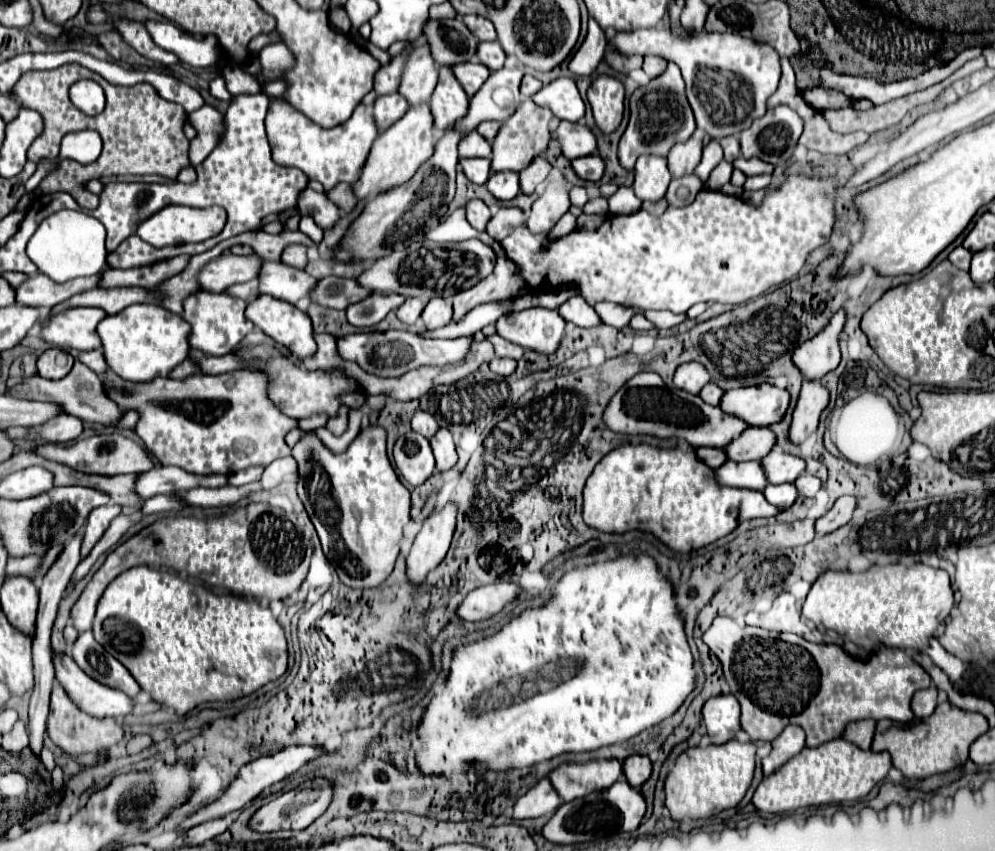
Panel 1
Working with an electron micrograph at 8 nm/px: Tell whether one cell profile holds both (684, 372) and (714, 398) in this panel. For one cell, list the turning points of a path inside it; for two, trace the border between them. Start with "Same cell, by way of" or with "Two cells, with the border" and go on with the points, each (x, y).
Two cells, with the border (698, 395), (700, 393), (700, 390), (702, 390), (702, 388), (706, 384), (708, 384), (708, 382), (711, 382), (713, 379)

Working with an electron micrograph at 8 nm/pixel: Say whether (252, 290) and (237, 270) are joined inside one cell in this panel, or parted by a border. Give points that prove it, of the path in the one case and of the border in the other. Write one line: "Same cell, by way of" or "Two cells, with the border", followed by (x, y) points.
Two cells, with the border (226, 291), (226, 288), (229, 288), (230, 286), (232, 286), (232, 284), (239, 284), (249, 282), (253, 279), (259, 279)

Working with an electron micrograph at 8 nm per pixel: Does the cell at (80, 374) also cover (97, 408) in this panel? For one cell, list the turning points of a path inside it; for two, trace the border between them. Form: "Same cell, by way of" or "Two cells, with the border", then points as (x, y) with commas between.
Same cell, by way of (83, 393)

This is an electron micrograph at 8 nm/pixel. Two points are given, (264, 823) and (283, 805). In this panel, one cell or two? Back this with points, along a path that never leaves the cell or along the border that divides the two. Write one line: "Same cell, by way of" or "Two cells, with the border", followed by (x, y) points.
Same cell, by way of (273, 813)

